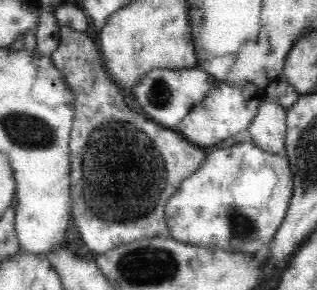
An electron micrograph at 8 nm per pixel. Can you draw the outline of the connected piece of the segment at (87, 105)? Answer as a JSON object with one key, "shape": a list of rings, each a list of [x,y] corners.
{"shape":[[[70,26],[61,27],[59,45],[51,59],[75,97],[72,103],[75,115],[69,142],[70,194],[72,219],[77,225],[75,229],[79,237],[83,239],[87,249],[98,254],[143,238],[169,237],[165,204],[181,182],[201,167],[205,152],[174,129],[161,127],[157,122],[132,111],[123,102],[125,93],[104,70],[99,43],[95,43],[90,34]]]}

